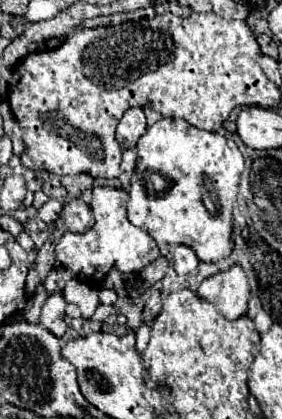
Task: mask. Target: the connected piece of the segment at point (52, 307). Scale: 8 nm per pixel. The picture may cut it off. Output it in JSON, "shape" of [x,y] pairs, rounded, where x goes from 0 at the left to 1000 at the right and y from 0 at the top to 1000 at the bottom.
{"shape":[[[181,699],[160,714],[160,728],[145,733],[145,752],[138,752],[138,771],[174,785],[188,800],[216,804],[238,785],[238,766],[230,766],[230,728],[238,718],[223,714],[216,699]]]}

